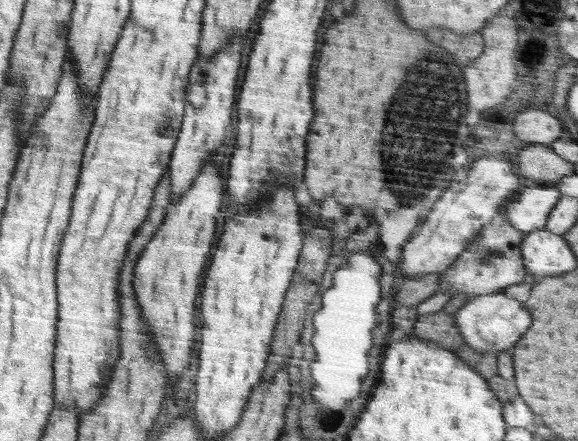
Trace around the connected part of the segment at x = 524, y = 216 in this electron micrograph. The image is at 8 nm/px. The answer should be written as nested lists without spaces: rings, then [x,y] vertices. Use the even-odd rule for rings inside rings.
[[[532,184],[532,188],[527,187],[522,196],[508,204],[503,212],[503,219],[522,232],[541,231],[545,228],[550,210],[562,195],[557,184],[538,186]]]

